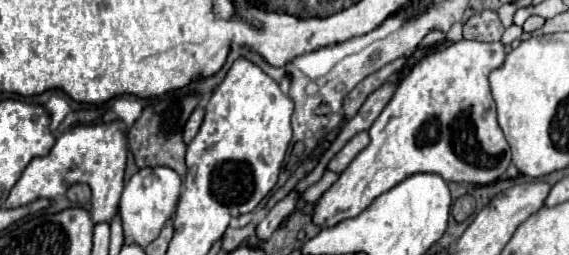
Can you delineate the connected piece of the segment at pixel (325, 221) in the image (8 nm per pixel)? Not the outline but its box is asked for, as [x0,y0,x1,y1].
[313,40,511,226]

